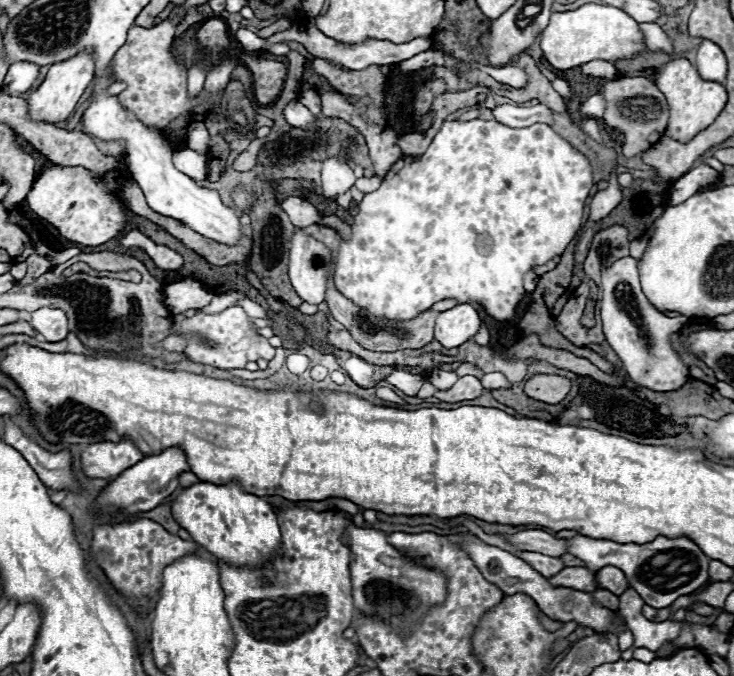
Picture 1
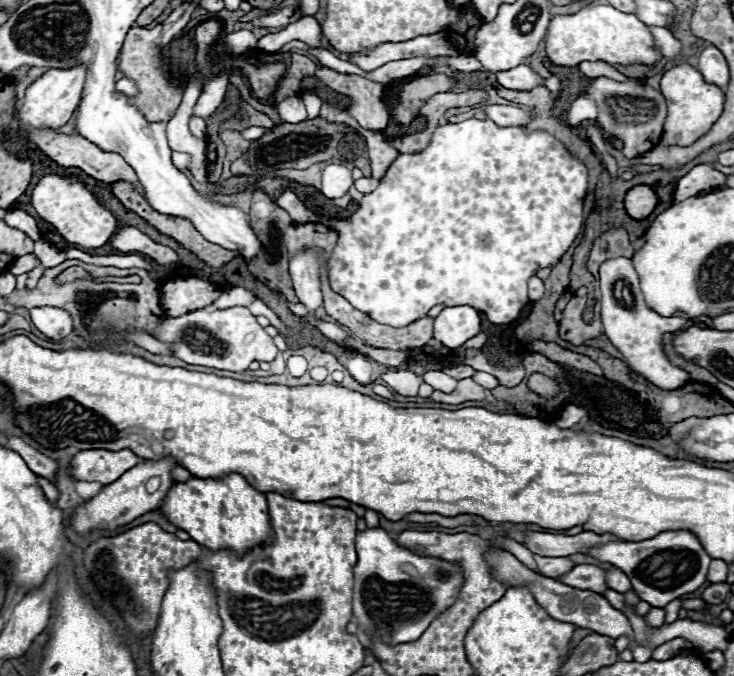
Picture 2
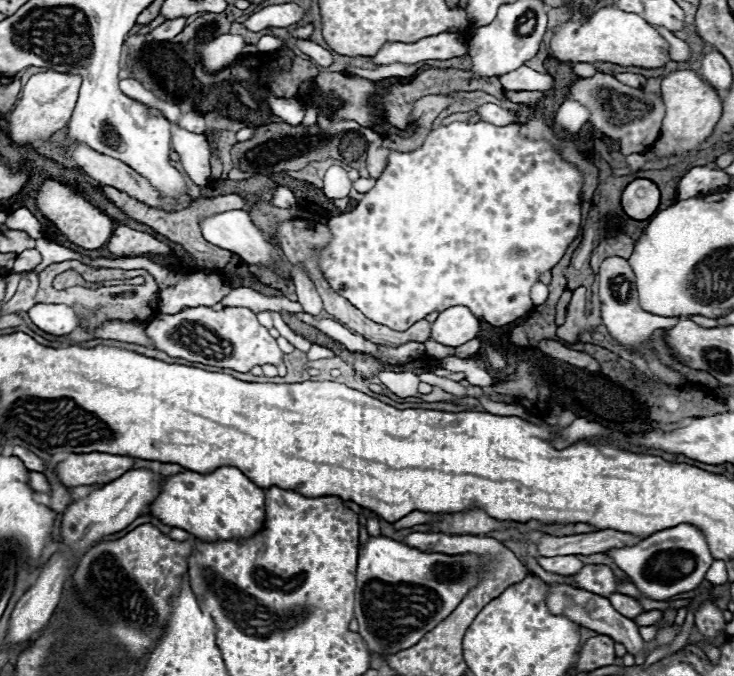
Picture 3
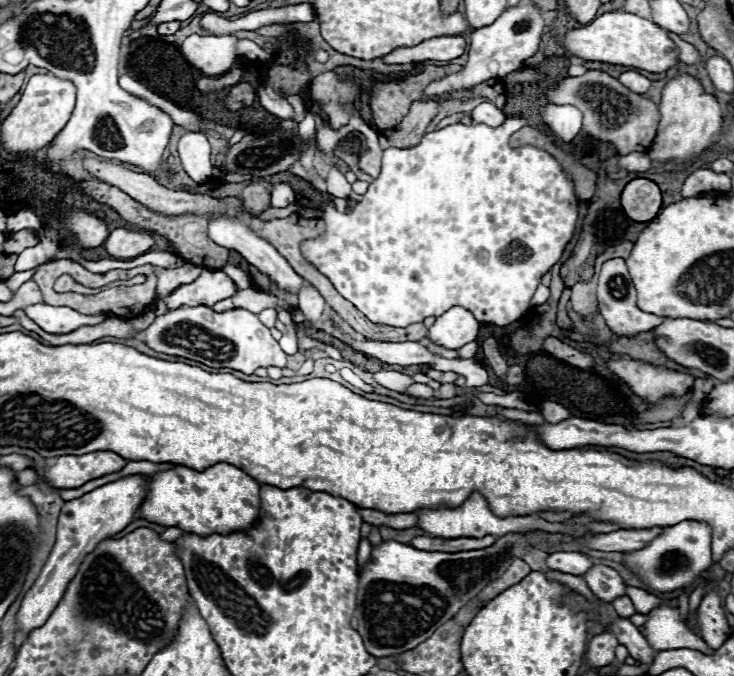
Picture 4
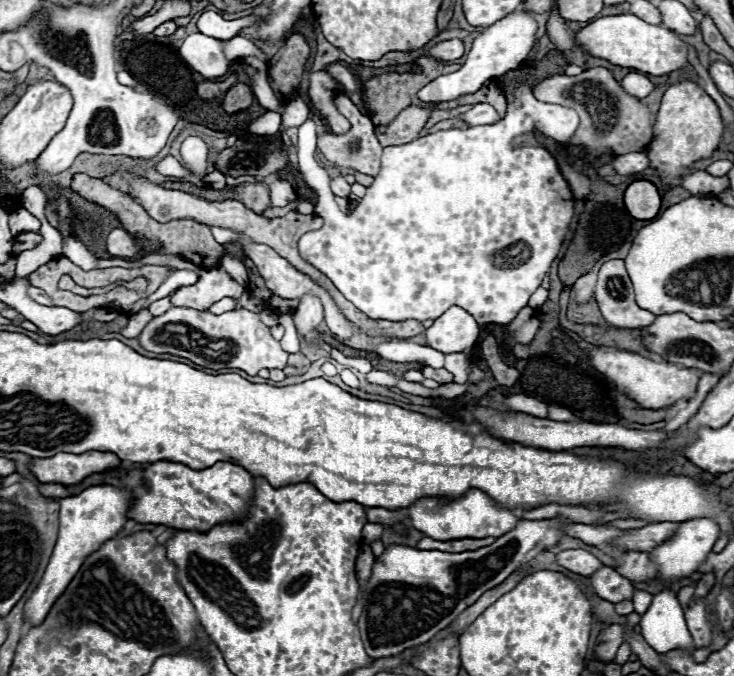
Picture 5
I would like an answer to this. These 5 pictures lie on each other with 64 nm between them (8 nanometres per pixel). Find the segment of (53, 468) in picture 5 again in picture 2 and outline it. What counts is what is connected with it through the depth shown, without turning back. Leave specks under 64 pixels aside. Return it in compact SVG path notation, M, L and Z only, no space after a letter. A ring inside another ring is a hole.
M82 450L72 458L70 474L76 480L110 484L138 462L132 450Z

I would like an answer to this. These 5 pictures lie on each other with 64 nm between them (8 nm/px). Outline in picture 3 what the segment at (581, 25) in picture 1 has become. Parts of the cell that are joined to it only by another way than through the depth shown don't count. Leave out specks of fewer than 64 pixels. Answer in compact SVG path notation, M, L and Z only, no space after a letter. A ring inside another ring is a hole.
M604 6L582 14L578 18L560 22L554 28L550 40L550 52L560 62L612 62L620 66L640 66L640 68L660 68L668 58L668 44L660 34L638 14L622 12L616 6Z

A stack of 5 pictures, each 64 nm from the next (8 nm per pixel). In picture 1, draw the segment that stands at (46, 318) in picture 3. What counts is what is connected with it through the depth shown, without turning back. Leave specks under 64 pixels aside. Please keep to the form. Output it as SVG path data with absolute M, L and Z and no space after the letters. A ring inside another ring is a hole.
M40 308L32 312L32 328L48 342L60 342L68 336L68 320L60 308Z

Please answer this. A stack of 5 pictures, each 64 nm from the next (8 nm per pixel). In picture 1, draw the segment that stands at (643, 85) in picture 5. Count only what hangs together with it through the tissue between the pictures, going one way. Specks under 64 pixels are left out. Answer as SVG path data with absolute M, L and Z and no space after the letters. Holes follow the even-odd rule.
M592 60L592 62L582 66L582 72L590 74L590 76L600 76L600 78L606 78L606 80L620 78L618 70L610 62L606 62L606 60Z

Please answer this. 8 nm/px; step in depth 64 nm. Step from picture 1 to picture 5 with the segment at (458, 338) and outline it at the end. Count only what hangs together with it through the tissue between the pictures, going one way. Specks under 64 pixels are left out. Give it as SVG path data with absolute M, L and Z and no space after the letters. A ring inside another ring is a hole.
M452 306L440 318L436 318L424 334L434 350L450 354L474 346L480 334L480 326L466 310Z

